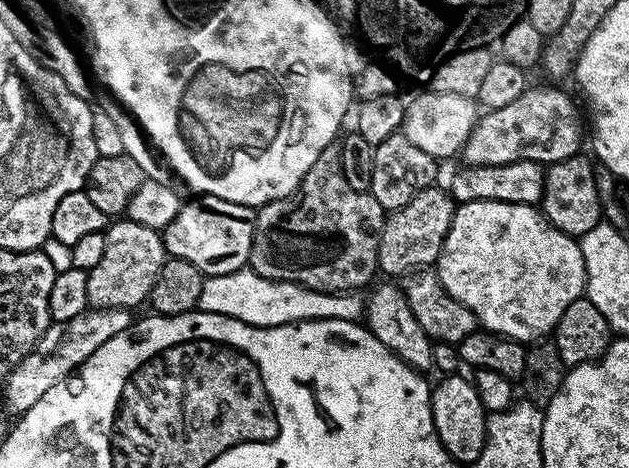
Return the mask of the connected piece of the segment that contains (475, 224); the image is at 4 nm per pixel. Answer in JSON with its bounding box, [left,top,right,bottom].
[437,201,587,345]

